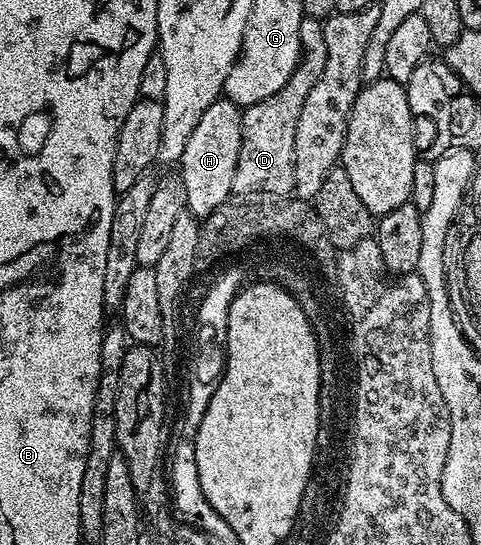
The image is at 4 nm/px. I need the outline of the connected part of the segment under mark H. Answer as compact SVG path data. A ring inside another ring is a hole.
M220 96L213 104L209 104L209 108L205 108L197 128L193 128L193 136L189 136L189 144L185 144L181 177L185 188L185 210L195 219L210 218L232 197L233 176L237 168L237 156L241 152L242 127L243 110L226 96Z

